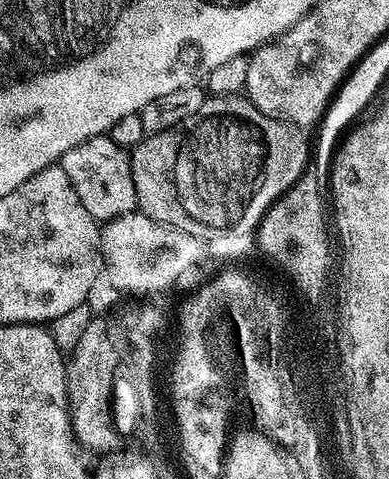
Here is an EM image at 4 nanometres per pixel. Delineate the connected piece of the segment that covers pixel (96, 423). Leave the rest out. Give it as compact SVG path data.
M94 318L86 326L85 333L78 338L78 343L69 352L65 361L64 386L75 443L94 452L108 452L118 447L122 441L121 435L113 425L111 405L113 374L117 366L118 352L109 335L109 327L99 320Z

